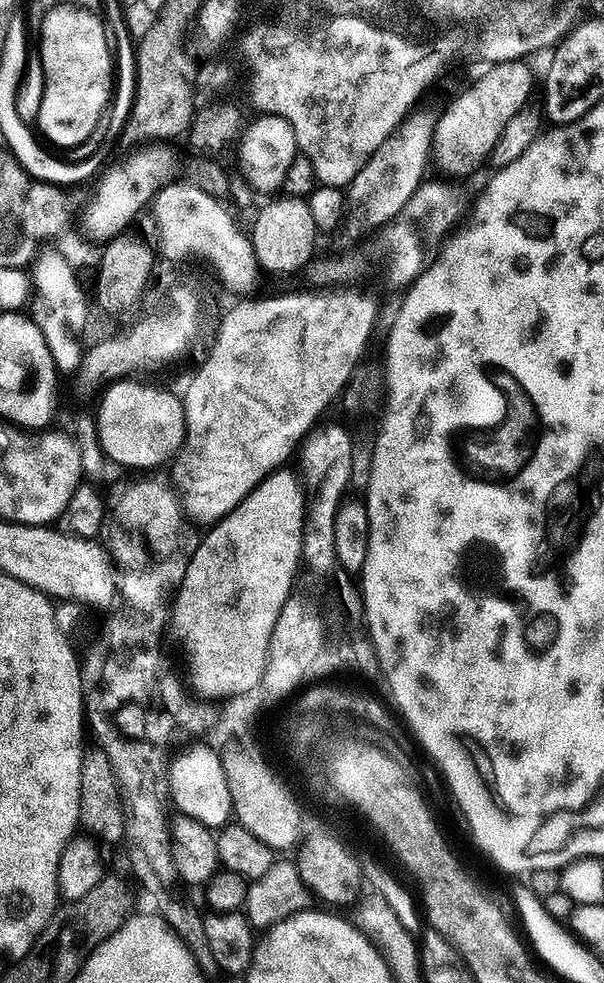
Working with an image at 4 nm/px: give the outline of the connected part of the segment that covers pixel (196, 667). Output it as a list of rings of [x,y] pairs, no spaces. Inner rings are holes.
[[[288,466],[269,472],[262,483],[250,490],[234,510],[230,510],[230,514],[215,521],[209,527],[212,529],[201,535],[200,545],[188,557],[185,574],[194,582],[192,631],[186,637],[186,644],[191,647],[188,668],[192,671],[192,684],[197,689],[192,688],[209,701],[219,701],[250,690],[258,685],[268,665],[274,624],[278,622],[278,614],[282,614],[286,598],[293,592],[304,555],[306,492],[304,496],[305,485],[297,476]]]

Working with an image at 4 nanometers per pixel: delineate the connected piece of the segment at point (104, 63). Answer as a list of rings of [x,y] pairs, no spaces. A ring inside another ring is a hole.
[[[65,2],[62,5],[54,6],[46,14],[45,20],[41,22],[38,37],[40,37],[38,53],[42,70],[45,72],[45,92],[42,94],[38,126],[44,130],[43,139],[49,145],[57,144],[60,148],[76,148],[91,138],[92,131],[99,124],[101,127],[102,117],[114,95],[113,45],[110,43],[109,29],[97,13]]]

